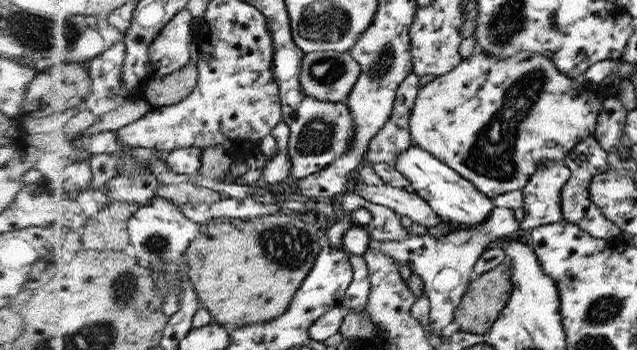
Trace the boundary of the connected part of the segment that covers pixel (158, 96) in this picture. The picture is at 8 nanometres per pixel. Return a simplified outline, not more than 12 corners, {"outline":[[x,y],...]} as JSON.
{"outline":[[199,63],[151,78],[144,85],[154,107],[188,99],[198,87]]}

